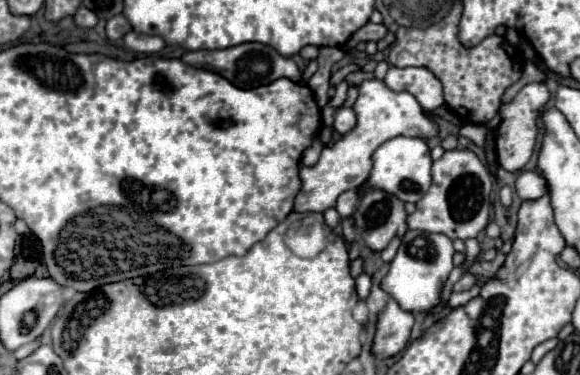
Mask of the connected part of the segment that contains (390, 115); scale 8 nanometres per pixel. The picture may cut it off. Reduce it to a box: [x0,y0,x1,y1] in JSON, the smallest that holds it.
[295,79,439,211]

